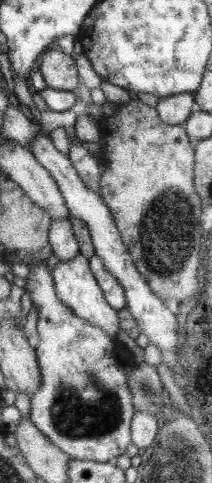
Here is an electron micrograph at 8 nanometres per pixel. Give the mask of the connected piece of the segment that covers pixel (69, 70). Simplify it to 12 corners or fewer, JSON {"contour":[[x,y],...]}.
{"contour":[[59,46],[39,70],[50,88],[76,92],[76,64]]}

